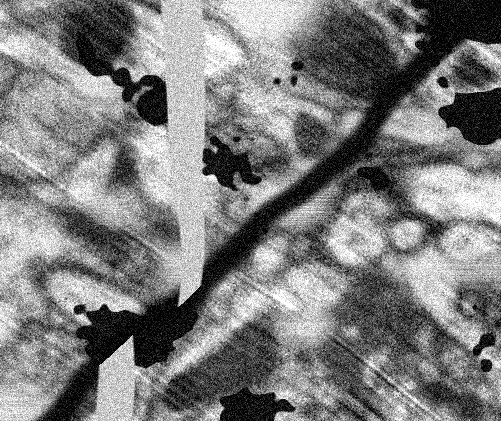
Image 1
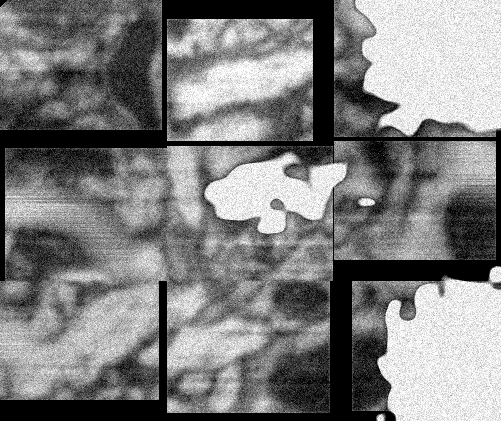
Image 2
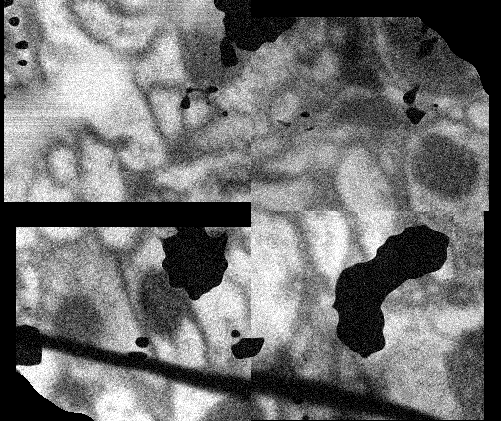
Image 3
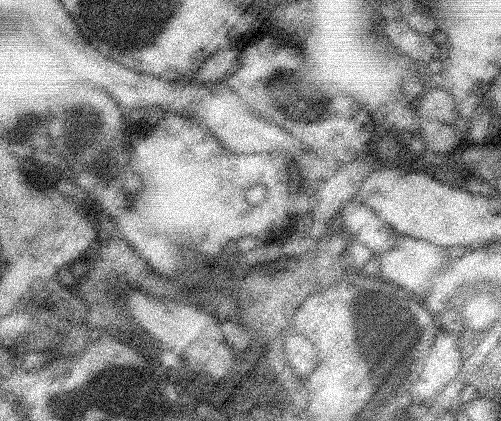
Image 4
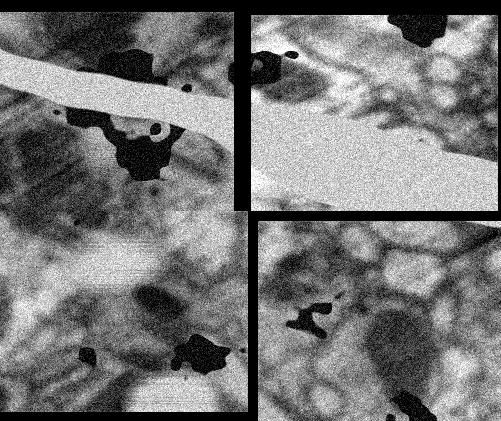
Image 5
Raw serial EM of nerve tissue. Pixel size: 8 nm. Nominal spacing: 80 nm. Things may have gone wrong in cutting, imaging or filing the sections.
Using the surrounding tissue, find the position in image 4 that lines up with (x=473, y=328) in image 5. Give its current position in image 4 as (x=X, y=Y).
(x=461, y=316)

